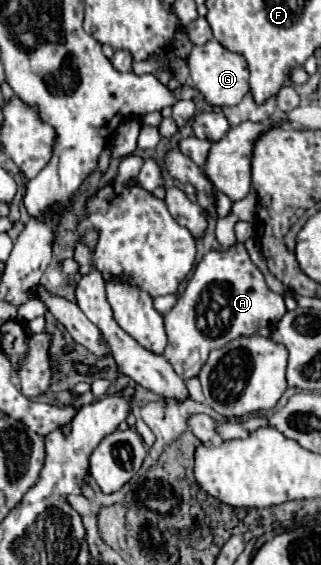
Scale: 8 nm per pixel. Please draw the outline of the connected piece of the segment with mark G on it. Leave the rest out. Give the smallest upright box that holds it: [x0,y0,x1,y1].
[188,40,250,106]

